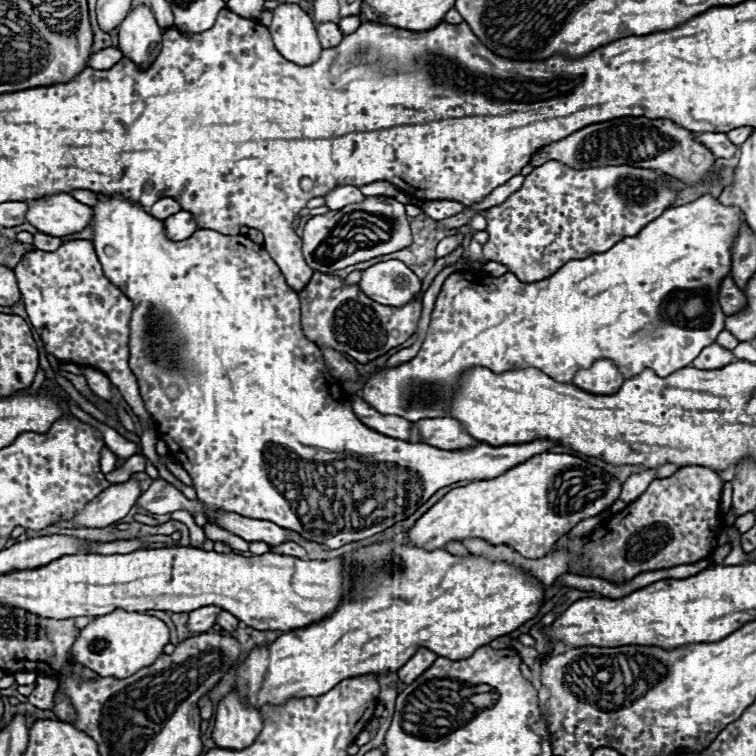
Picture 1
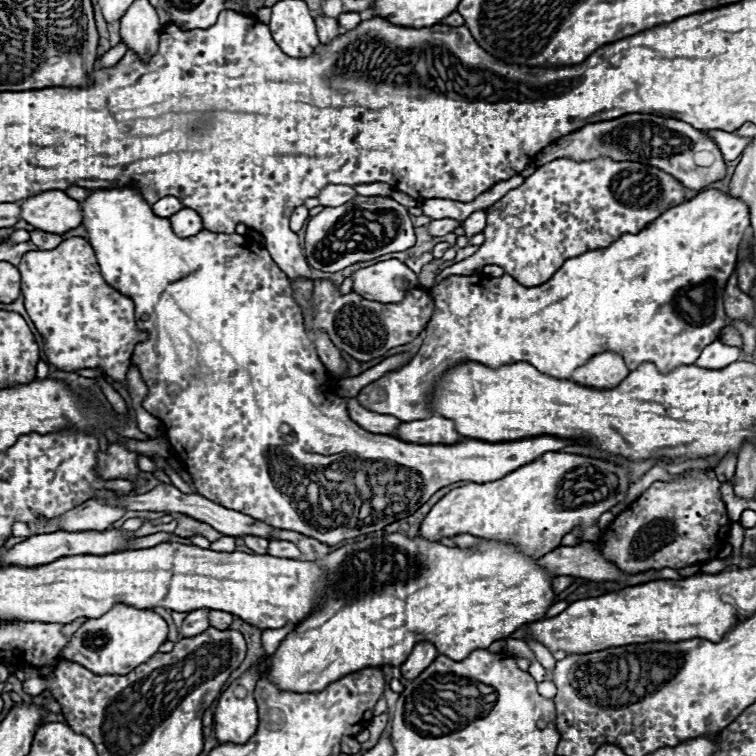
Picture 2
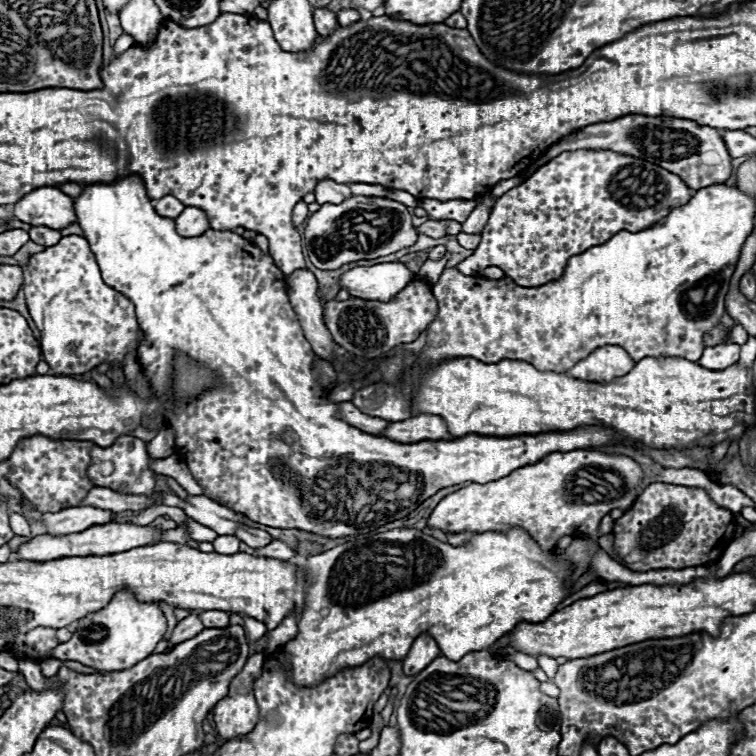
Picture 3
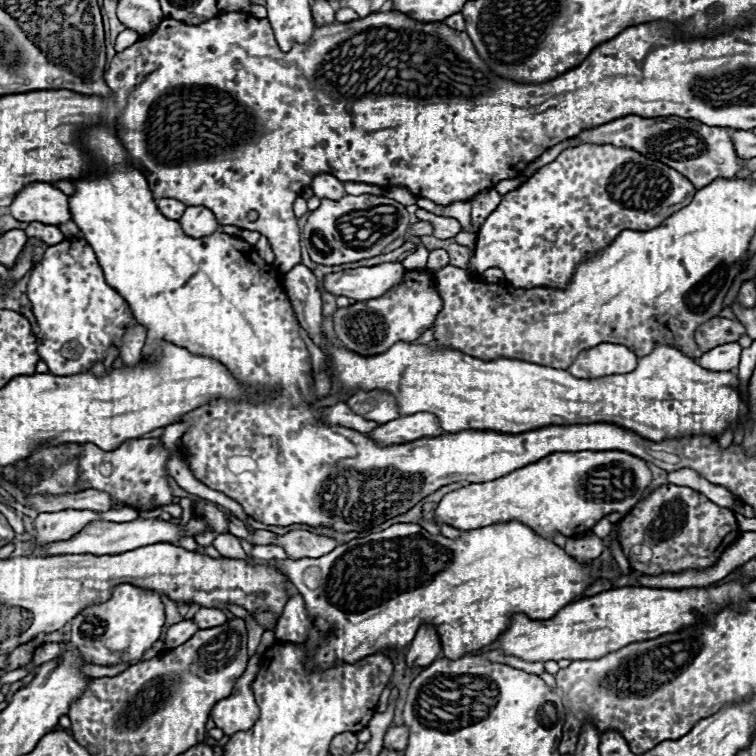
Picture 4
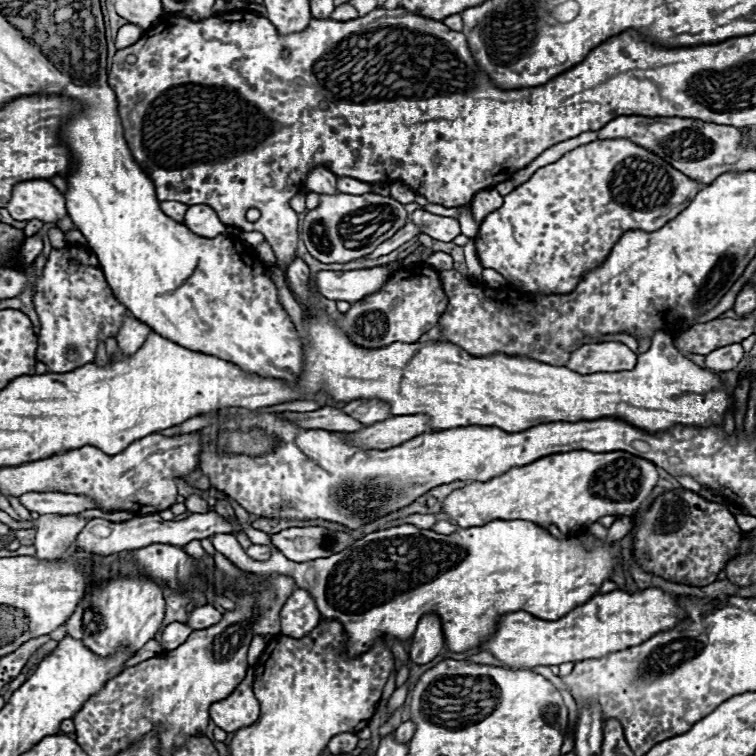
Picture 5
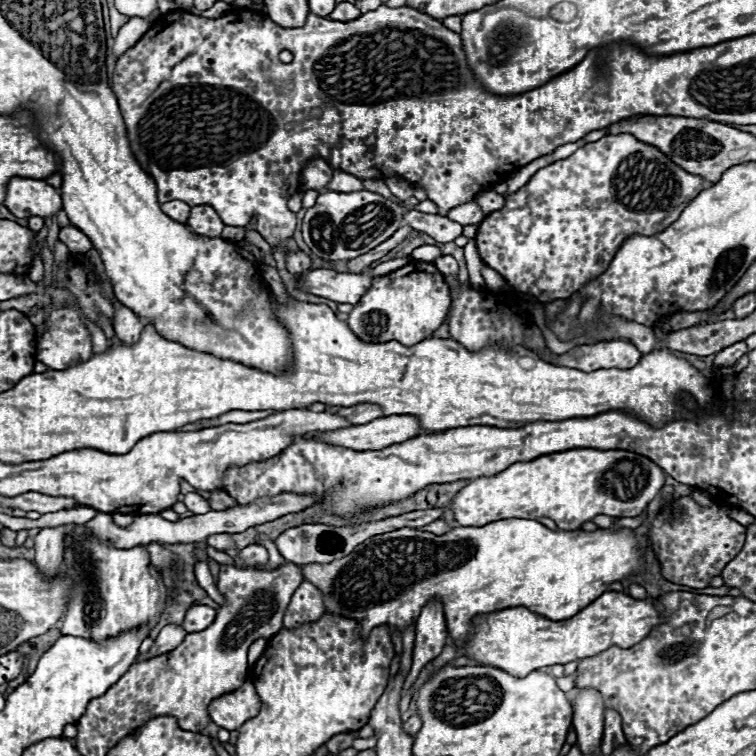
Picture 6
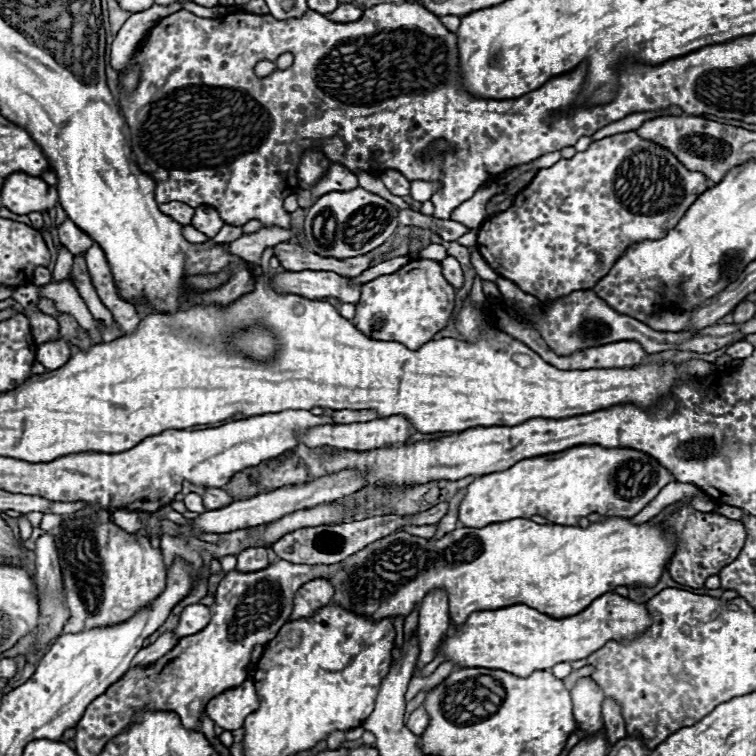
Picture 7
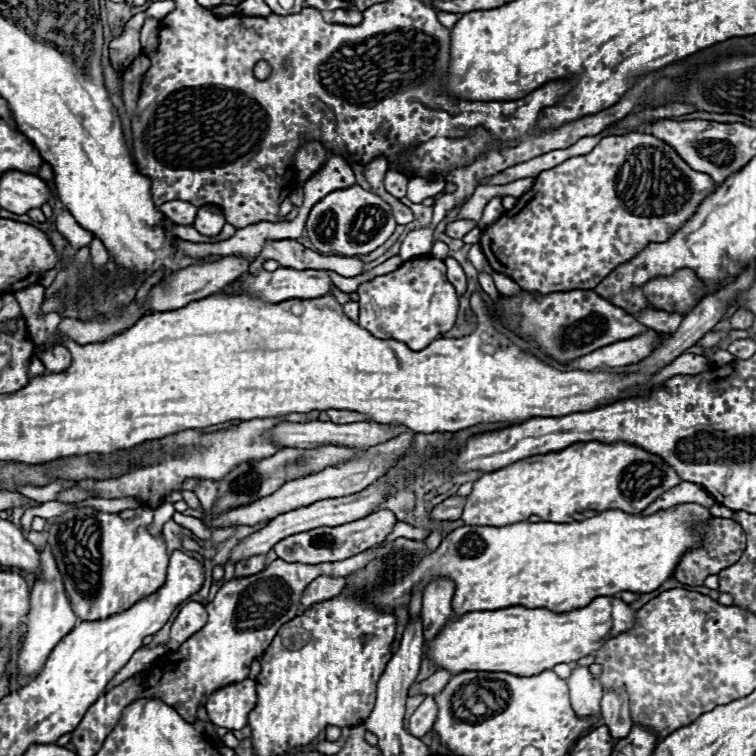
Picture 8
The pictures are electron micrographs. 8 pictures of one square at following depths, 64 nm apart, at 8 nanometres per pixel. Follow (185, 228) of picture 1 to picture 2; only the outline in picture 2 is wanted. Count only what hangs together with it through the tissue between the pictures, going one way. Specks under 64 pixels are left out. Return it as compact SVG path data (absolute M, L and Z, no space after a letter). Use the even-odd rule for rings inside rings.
M182 208L180 212L172 214L168 220L172 224L172 232L178 238L188 238L188 236L194 236L196 232L202 230L202 218L190 208Z

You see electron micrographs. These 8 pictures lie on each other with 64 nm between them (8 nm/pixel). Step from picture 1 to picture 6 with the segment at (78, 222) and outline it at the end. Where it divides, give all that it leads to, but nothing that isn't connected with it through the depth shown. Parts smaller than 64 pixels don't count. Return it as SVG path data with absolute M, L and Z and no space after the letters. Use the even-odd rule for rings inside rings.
M12 178L8 184L4 206L16 218L48 218L64 208L60 192L46 180L34 178Z

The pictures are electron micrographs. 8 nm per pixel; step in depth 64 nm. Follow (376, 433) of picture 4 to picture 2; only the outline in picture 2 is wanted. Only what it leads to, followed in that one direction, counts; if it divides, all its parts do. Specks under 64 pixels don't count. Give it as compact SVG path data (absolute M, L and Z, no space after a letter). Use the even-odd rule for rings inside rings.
M442 416L404 422L396 430L396 438L408 440L414 444L458 444L468 440L456 432L456 426L452 420Z

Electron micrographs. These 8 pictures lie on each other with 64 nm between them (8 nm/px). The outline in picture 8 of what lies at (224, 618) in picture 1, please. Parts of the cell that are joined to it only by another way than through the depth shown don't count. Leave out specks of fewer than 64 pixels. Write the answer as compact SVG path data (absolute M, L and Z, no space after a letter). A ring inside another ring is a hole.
M188 602L176 616L168 640L168 648L176 650L184 640L188 640L192 634L196 634L204 624L208 622L206 608L200 602Z

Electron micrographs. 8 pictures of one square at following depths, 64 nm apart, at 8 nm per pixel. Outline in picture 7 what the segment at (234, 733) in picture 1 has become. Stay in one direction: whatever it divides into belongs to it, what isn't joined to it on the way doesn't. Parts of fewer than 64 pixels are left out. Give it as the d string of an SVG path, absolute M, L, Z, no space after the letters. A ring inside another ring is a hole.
M246 680L242 686L230 688L220 696L214 696L206 706L206 714L214 720L216 726L232 732L242 728L246 716L256 712L258 706L260 700L256 696L254 682Z

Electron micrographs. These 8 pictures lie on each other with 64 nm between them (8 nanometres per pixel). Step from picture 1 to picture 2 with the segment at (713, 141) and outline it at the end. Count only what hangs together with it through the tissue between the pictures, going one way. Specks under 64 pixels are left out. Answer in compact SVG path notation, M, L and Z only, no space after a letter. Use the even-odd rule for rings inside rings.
M708 132L708 136L716 142L724 160L738 158L750 142L750 138L740 138L734 132Z

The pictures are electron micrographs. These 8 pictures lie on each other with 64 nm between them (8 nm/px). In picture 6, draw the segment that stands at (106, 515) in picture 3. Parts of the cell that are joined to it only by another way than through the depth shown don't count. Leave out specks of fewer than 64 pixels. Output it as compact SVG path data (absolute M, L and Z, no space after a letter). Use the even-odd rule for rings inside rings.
M56 526L56 528L40 528L38 536L36 536L36 566L48 574L48 576L56 576L60 572L60 564L62 564L62 554L64 554L64 540L66 536L74 530L76 526Z

